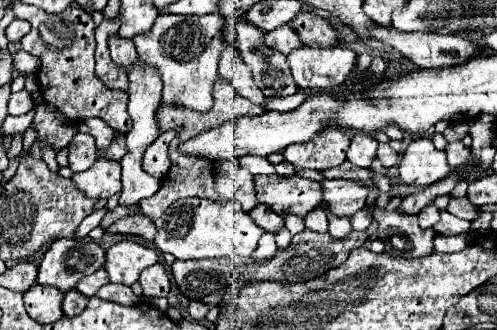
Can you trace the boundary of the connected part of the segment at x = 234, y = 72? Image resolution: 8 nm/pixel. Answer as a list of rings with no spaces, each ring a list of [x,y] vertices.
[[[228,20],[224,22],[224,40],[226,40],[226,48],[222,52],[220,66],[218,66],[220,74],[224,78],[228,78],[244,98],[252,100],[256,105],[262,105],[264,94],[254,84],[250,68],[240,58],[240,52],[238,52],[238,32],[236,32],[236,24],[234,22],[228,22]]]

